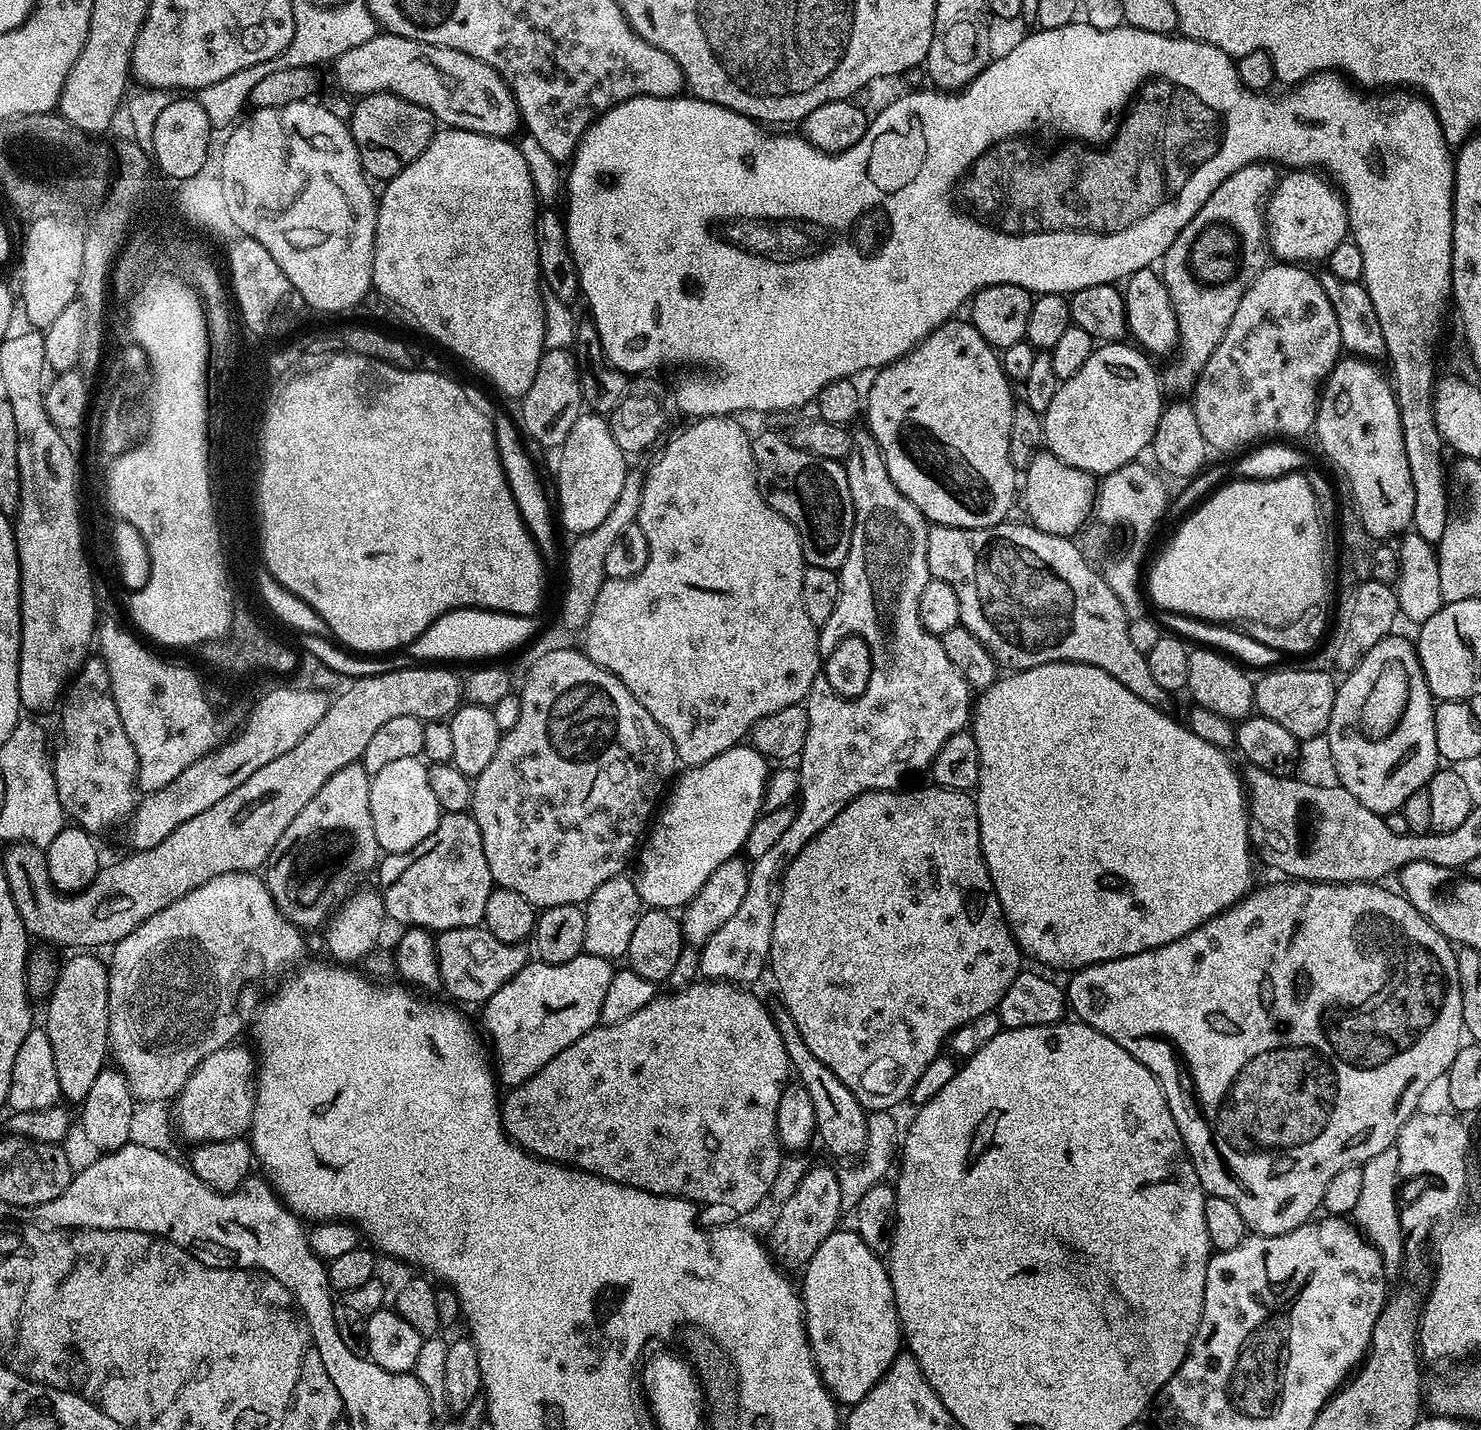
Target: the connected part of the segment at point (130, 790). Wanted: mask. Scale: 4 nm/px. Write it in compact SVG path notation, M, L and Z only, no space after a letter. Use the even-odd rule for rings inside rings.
M85 660L72 677L59 712L60 737L56 740L56 753L51 753L50 765L65 817L93 834L99 833L99 828L123 825L138 805L140 767L134 746L126 738L103 660Z

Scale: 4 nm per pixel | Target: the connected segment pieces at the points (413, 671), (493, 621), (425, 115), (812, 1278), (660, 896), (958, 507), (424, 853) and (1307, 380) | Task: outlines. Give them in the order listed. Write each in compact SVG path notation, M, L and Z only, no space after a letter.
M409 666L395 668L392 672L377 676L362 676L351 681L352 684L340 697L329 703L326 714L322 714L322 722L294 746L282 758L274 758L274 762L266 762L262 770L254 770L238 790L230 790L222 802L214 802L210 810L202 810L190 818L190 822L182 822L170 838L162 838L158 846L141 852L133 851L132 856L125 860L116 860L113 864L105 863L100 873L94 878L89 888L82 892L65 894L59 892L50 882L50 870L46 866L45 849L38 845L12 842L4 852L2 870L6 874L6 882L10 886L10 894L18 906L18 914L26 926L29 937L45 940L48 944L57 944L68 950L100 950L115 946L119 940L126 938L146 918L158 914L158 910L166 910L170 902L178 902L186 894L206 882L210 878L230 874L231 872L256 872L268 863L268 855L274 850L278 838L298 818L298 810L322 790L326 778L330 778L342 770L342 766L357 763L363 757L370 738L382 727L382 722L390 722L390 718L416 716L419 720L431 722L434 720L447 721L452 713L462 703L462 680L455 676L448 666Z
M456 608L453 612L447 612L446 615L440 616L431 624L428 629L426 629L420 637L418 637L417 640L413 640L410 645L410 652L413 657L414 655L417 656L417 661L420 662L452 662L448 660L476 660L472 662L484 662L487 660L484 660L487 658L487 656L500 656L503 654L503 652L512 652L515 650L516 647L519 646L519 644L524 644L527 642L528 639L531 638L532 635L536 632L536 623L537 621L533 619L533 617L530 616L515 616L514 614L506 614L505 612L490 612L486 608Z
M373 92L355 101L356 109L350 119L354 146L360 155L360 164L373 181L392 180L410 162L414 162L430 146L438 131L438 121L422 106L402 100L390 92Z
M837 1230L831 1232L818 1250L814 1250L802 1269L802 1275L804 1285L801 1283L798 1291L804 1301L804 1329L808 1345L812 1347L812 1361L816 1363L822 1382L833 1400L845 1406L862 1402L902 1351L900 1319L885 1261L877 1252L870 1250L870 1246L866 1246L854 1230Z
M737 746L710 758L710 762L689 767L675 777L671 785L672 793L670 788L667 793L668 801L666 796L638 852L640 869L634 873L634 879L641 905L665 910L683 909L702 890L710 874L714 874L714 870L718 870L722 862L733 859L743 849L754 822L764 808L770 775L768 764L770 765L769 757L764 756L757 748Z
M953 318L942 326L938 326L921 344L917 344L915 348L909 350L905 356L898 358L894 363L879 369L871 377L873 380L868 392L866 388L866 416L868 412L866 428L882 450L886 472L890 474L894 486L898 486L898 490L902 490L902 494L910 498L914 506L918 506L925 520L932 524L945 524L951 528L992 528L995 524L1005 523L1009 519L1008 511L1012 508L1012 499L1015 496L1017 499L1018 496L1018 469L1010 462L1010 418L1014 407L1013 385L1000 364L997 349L990 347L986 338L978 334L978 330L971 322L967 319L960 319Z
M468 812L443 813L430 838L418 842L408 852L390 852L379 861L380 885L378 891L384 903L384 915L389 921L397 920L400 926L427 928L439 934L451 928L474 928L483 921L486 898L490 898L494 881L482 850L482 834L478 822Z
M1272 262L1263 268L1242 294L1226 334L1197 375L1190 403L1209 449L1236 454L1269 438L1296 438L1292 436L1313 431L1322 385L1342 358L1342 349L1338 318L1330 298L1323 296L1320 276L1304 268L1296 262Z

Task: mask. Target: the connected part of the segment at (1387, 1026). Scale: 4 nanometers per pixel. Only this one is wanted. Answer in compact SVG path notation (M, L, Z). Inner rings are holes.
M1280 882L1284 884L1268 884L1265 888L1257 887L1255 890L1243 896L1234 906L1230 906L1225 912L1220 912L1214 918L1207 920L1202 926L1198 926L1190 934L1170 942L1166 946L1158 946L1154 950L1146 950L1142 954L1127 956L1121 960L1107 960L1101 964L1092 964L1089 968L1081 968L1071 973L1072 981L1066 984L1066 1004L1069 1009L1076 1011L1077 1021L1089 1024L1096 1020L1094 1030L1102 1031L1103 1028L1112 1028L1108 1036L1113 1040L1115 1036L1136 1036L1144 1042L1144 1028L1160 1028L1160 1036L1172 1036L1178 1038L1180 1048L1189 1051L1189 1059L1192 1064L1192 1072L1196 1072L1196 1084L1200 1084L1198 1098L1200 1107L1204 1109L1204 1116L1211 1119L1214 1128L1215 1142L1218 1142L1222 1150L1222 1158L1230 1158L1232 1167L1237 1167L1242 1172L1242 1178L1251 1188L1256 1188L1260 1196L1272 1196L1272 1220L1278 1220L1280 1212L1280 1228L1288 1232L1288 1220L1296 1220L1296 1212L1304 1212L1304 1204L1323 1205L1326 1194L1326 1182L1351 1164L1363 1165L1364 1162L1387 1148L1393 1147L1400 1136L1402 1126L1411 1116L1416 1115L1421 1107L1420 1099L1428 1092L1428 1087L1436 1079L1443 1077L1448 1067L1454 1062L1458 1050L1465 1039L1464 1023L1462 1022L1462 990L1458 986L1458 962L1456 961L1457 949L1453 941L1445 938L1440 931L1409 902L1408 897L1399 891L1391 892L1388 888L1380 888L1376 882L1361 882L1359 884L1322 884L1319 882Z

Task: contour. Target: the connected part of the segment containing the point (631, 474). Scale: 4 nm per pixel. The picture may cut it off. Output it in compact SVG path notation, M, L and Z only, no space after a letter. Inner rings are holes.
M636 468L629 469L629 472L626 474L626 479L622 484L621 493L618 494L618 501L614 502L613 509L606 515L605 521L603 521L601 525L596 526L593 531L579 533L573 539L575 541L569 548L567 556L566 554L564 556L564 564L566 560L566 580L564 582L564 596L560 608L562 622L568 629L576 630L576 632L581 631L588 620L590 610L593 609L598 592L607 579L605 574L607 551L611 549L612 543L615 543L615 539L622 534L622 531L626 530L627 526L634 524L639 519L643 489L643 473L640 470L636 471Z

